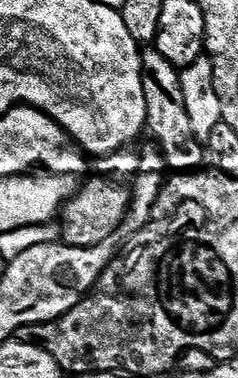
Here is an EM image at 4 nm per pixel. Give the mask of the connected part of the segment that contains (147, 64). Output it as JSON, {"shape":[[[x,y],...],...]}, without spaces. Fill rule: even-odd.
{"shape":[[[148,48],[141,53],[142,60],[142,92],[146,92],[147,129],[152,130],[155,143],[164,153],[164,162],[172,172],[196,172],[205,165],[206,146],[198,136],[194,136],[194,128],[190,124],[190,116],[186,113],[186,99],[182,96],[182,80],[180,70],[162,52]]]}

